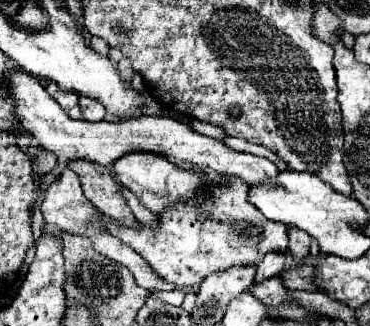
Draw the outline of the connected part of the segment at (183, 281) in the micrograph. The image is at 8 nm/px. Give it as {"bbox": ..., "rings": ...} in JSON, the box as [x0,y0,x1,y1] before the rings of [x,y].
{"bbox":[103,178,289,290],"rings":[[[231,178],[227,184],[211,182],[209,188],[213,190],[213,200],[197,208],[197,212],[193,206],[173,206],[157,214],[157,230],[147,230],[145,226],[119,228],[107,216],[103,220],[109,232],[141,254],[163,280],[187,290],[197,288],[211,272],[229,270],[231,266],[255,266],[267,252],[285,254],[289,246],[287,226],[265,220],[257,212],[249,202],[249,186],[243,180]]]}

